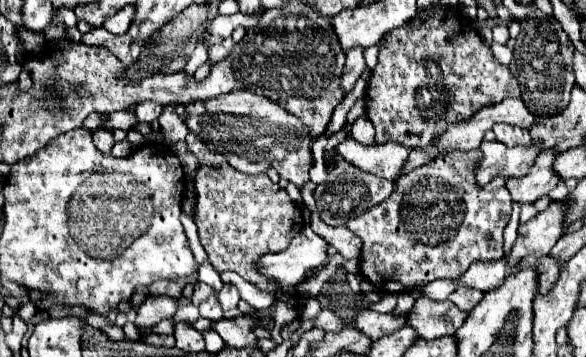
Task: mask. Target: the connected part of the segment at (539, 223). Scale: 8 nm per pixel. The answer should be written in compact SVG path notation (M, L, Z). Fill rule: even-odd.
M553 202L549 210L521 224L517 230L517 240L509 252L507 264L513 268L521 258L531 252L547 254L555 246L555 240L563 234L563 204Z

